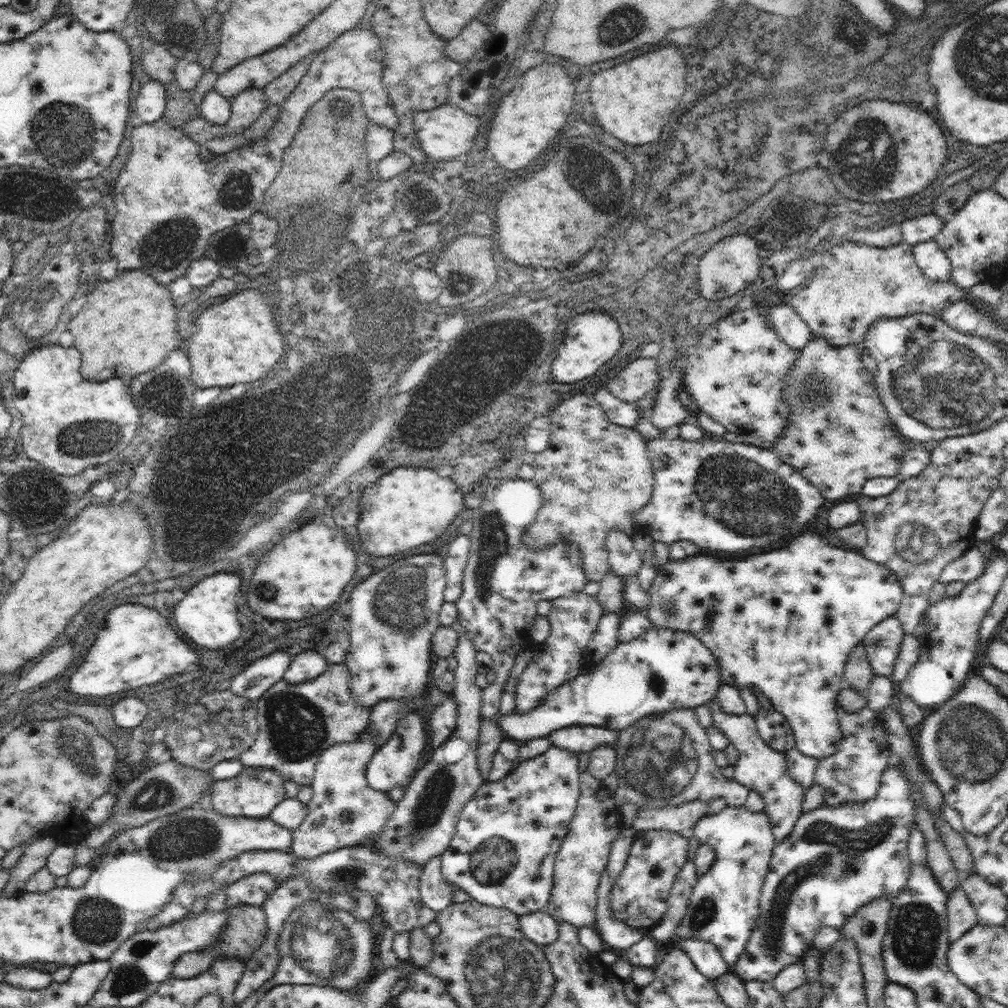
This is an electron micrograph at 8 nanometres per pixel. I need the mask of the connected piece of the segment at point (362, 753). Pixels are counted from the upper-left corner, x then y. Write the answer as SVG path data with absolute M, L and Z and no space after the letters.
M366 728L366 731L360 735L360 739L356 742L333 744L330 748L323 750L322 755L316 759L315 774L311 784L312 798L307 804L308 814L302 824L292 830L291 854L296 860L314 859L342 848L371 843L384 830L384 826L394 813L397 803L387 793L374 790L367 781L366 768L374 752L377 751L373 739L374 733L370 733Z

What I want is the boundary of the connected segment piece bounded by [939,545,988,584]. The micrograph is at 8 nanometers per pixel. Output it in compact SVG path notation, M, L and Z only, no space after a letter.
M971 546L960 558L949 562L944 567L939 580L944 584L957 580L966 584L971 583L984 572L987 561L978 547Z

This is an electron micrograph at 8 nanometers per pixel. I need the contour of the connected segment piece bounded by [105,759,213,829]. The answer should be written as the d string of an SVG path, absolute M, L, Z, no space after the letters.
M174 759L161 765L150 763L148 772L143 772L122 790L120 788L116 792L118 801L112 811L112 817L105 823L124 824L124 826L128 826L128 829L144 826L144 824L156 818L198 805L203 794L207 794L209 790L211 793L212 786L213 780L208 771L179 766Z

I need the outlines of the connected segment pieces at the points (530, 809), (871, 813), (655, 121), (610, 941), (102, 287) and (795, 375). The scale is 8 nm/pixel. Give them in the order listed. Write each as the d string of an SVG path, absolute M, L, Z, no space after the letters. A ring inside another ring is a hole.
M552 745L544 754L520 761L503 780L485 782L466 803L450 846L439 856L444 878L455 887L464 889L480 904L494 908L504 907L518 916L545 912L554 886L557 852L567 835L578 804L580 773L578 756ZM492 840L502 840L506 846L498 848L498 844L494 844L488 848Z
M888 766L882 773L881 783L876 798L867 800L864 804L841 804L840 806L826 806L822 804L816 811L810 811L803 813L800 819L797 821L797 825L794 826L790 836L782 842L776 843L773 848L772 856L770 857L770 864L768 874L764 879L764 884L761 890L759 900L759 915L756 919L756 926L744 947L744 952L738 958L736 964L734 964L730 971L734 972L736 976L739 976L743 981L759 980L762 982L771 981L784 967L788 967L792 964L799 963L804 956L804 952L807 952L808 946L813 944L813 938L819 931L820 926L831 926L836 930L840 930L849 919L861 906L872 902L875 898L893 898L898 896L900 892L907 886L909 876L911 875L911 861L909 860L909 838L911 837L910 827L915 822L915 816L917 807L914 805L914 801L910 799L910 781L907 776L904 775L903 769L900 766Z
M674 46L646 52L630 62L596 74L590 90L598 122L608 132L628 144L648 144L648 140L660 136L670 114L680 104L680 96L684 94L684 60Z
M607 868L601 876L597 888L596 924L600 938L610 950L626 951L636 944L644 935L642 929L634 928L618 920L611 912L611 880Z
M119 270L112 280L100 280L92 294L88 295L82 309L67 326L74 334L75 347L82 356L82 376L92 382L102 382L112 376L138 376L160 366L168 352L180 344L180 334L176 330L176 306L170 296L170 290L162 286L153 276L142 270Z
M813 334L810 343L799 350L798 360L789 370L783 386L783 399L790 404L792 411L791 424L771 450L807 478L828 500L842 500L860 494L864 484L872 478L896 476L900 458L905 453L905 444L878 396L874 373L864 366L861 359L864 352L858 345L830 345L823 336Z

